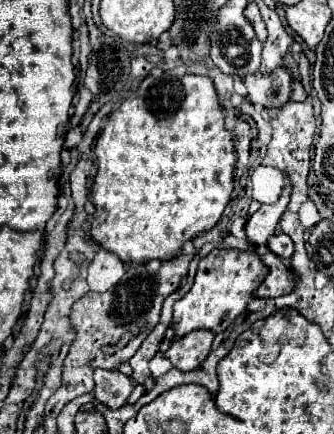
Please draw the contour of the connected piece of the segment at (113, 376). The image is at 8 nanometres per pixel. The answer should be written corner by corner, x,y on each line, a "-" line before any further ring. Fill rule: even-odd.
95,370
95,398
109,406
109,408
121,408
127,398
133,392
131,380
121,374
119,370

